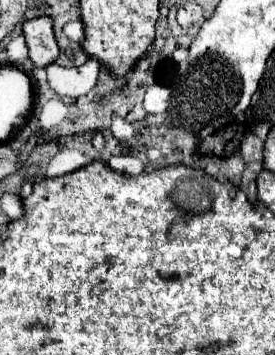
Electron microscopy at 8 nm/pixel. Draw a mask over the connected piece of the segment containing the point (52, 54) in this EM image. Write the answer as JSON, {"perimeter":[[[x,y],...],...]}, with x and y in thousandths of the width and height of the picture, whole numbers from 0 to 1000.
{"perimeter":[[[182,48],[87,59],[87,104],[95,104],[109,166],[131,189],[167,189],[204,172],[211,127],[196,115]]]}

